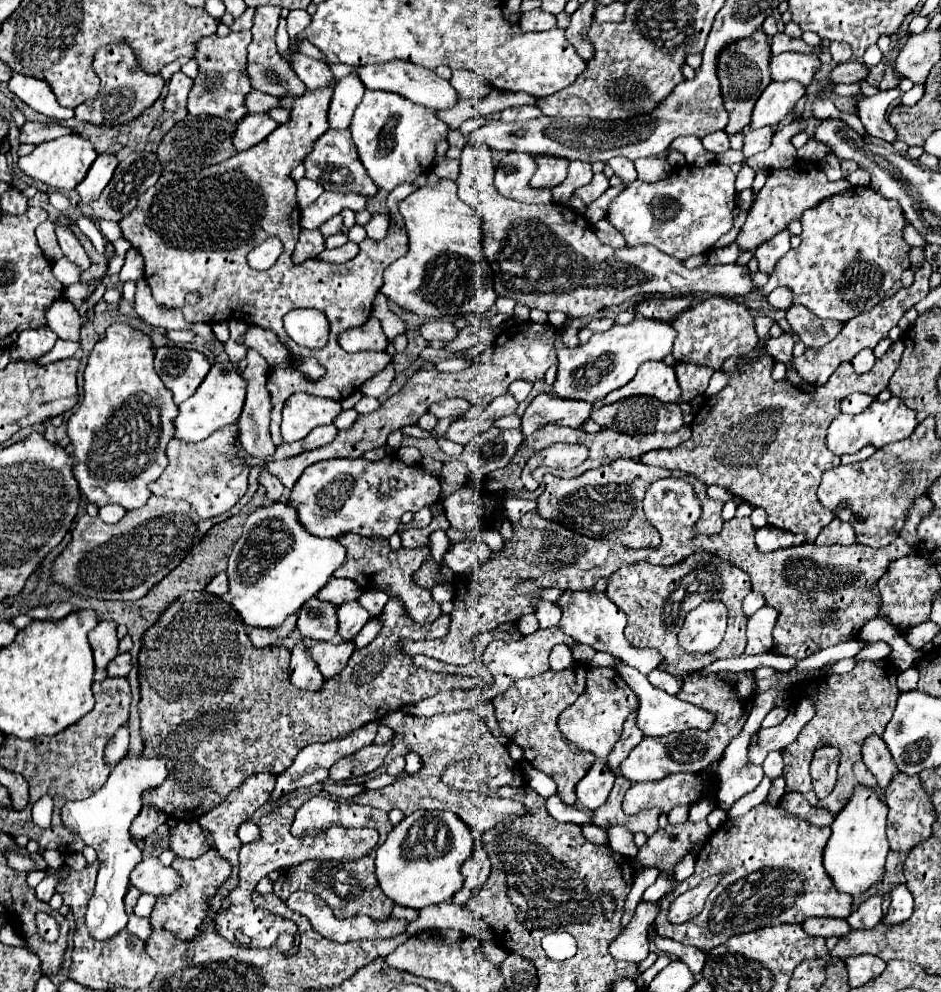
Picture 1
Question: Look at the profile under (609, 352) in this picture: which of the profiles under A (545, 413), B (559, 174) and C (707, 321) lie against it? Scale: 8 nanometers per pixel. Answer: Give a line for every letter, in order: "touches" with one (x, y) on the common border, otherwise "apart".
A: touches (571, 399)
B: apart
C: touches (674, 337)

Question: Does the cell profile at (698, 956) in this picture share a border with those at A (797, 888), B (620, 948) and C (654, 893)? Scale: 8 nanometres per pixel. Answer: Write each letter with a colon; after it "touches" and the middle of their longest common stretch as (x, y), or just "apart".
A: touches (679, 941)
B: touches (647, 933)
C: apart

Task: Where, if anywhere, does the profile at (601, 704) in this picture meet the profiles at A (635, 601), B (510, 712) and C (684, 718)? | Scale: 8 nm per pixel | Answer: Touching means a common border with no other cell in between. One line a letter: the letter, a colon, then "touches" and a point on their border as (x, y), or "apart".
A: apart
B: touches (563, 710)
C: touches (618, 674)

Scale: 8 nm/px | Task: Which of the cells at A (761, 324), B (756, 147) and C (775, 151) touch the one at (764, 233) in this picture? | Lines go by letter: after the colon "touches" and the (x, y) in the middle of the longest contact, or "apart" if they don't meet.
A: apart
B: apart
C: touches (782, 167)

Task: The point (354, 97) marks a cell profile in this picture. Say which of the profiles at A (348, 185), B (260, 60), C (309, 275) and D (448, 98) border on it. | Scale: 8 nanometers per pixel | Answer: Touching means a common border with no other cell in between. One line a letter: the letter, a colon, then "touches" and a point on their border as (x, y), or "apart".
A: touches (338, 129)
B: apart
C: touches (328, 107)
D: touches (355, 77)

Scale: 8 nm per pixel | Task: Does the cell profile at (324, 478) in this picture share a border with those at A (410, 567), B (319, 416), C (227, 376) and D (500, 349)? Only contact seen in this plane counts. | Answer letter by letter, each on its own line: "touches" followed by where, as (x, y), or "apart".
A: touches (362, 536)
B: apart
C: apart
D: touches (322, 461)

